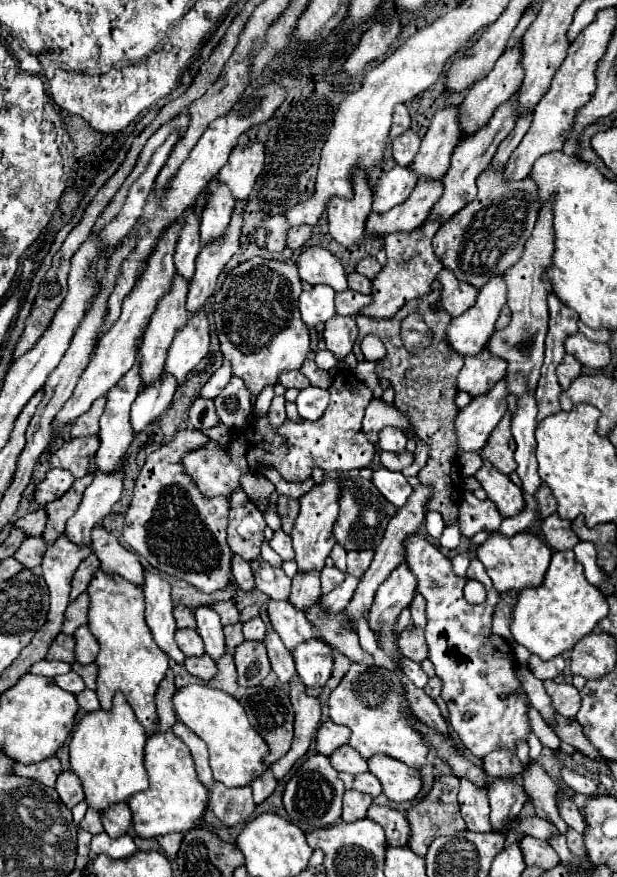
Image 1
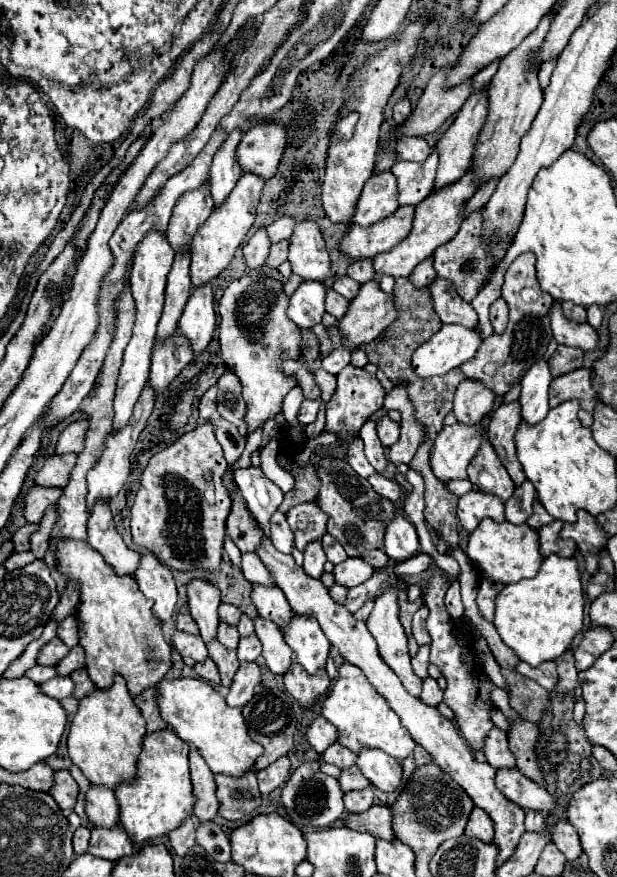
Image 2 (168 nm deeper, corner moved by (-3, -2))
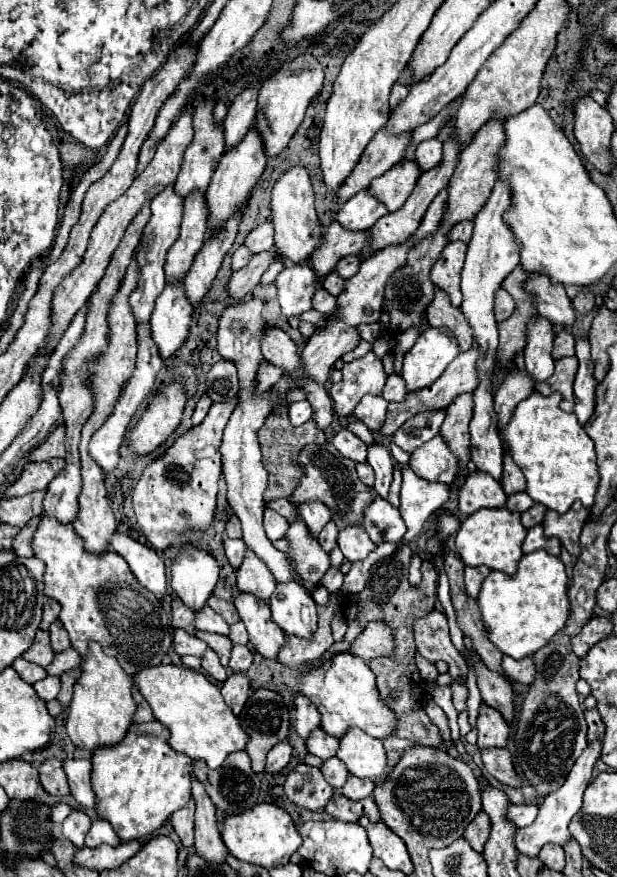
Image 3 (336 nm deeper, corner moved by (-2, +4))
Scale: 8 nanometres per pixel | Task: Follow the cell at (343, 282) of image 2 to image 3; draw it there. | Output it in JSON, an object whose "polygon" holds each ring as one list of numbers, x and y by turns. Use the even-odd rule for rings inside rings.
{"polygon":[[329,273,329,275,325,277,325,281,321,283,321,287,323,287,327,293,335,295,335,297,343,291,343,285,345,285,345,281,343,281,337,273]]}

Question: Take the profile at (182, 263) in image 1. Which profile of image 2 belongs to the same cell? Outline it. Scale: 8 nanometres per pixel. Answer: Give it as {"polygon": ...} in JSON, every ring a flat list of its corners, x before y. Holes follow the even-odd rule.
{"polygon":[[200,187,200,191,188,191,180,203,176,203,176,211,172,211,172,223,168,227,168,243,180,253,192,249,194,233,204,225,204,219,210,217,214,209,212,197,208,195,208,187]]}

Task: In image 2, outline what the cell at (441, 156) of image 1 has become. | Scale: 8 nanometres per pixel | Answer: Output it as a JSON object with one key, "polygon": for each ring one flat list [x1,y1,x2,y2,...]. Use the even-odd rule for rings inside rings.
{"polygon":[[432,147,432,153,422,163,396,161,392,165,392,173,398,179,400,187,400,205,418,205,434,191,438,169,438,149]]}

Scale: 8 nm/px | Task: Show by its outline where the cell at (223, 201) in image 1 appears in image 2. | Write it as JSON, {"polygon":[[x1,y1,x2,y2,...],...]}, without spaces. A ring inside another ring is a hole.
{"polygon":[[232,131,232,139,224,143,224,147,216,153,216,159,212,161,208,185,210,185,210,193,214,199,214,207,220,207,228,199,238,179,242,177,240,167,236,167,236,159,232,159,236,143,240,139,242,139,242,131]]}

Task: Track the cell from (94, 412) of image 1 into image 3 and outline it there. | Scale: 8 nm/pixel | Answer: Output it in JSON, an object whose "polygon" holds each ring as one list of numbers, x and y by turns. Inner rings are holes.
{"polygon":[[57,425,49,437,31,451,29,461,49,461,53,457,63,457,65,455,65,445,63,445,63,425]]}

